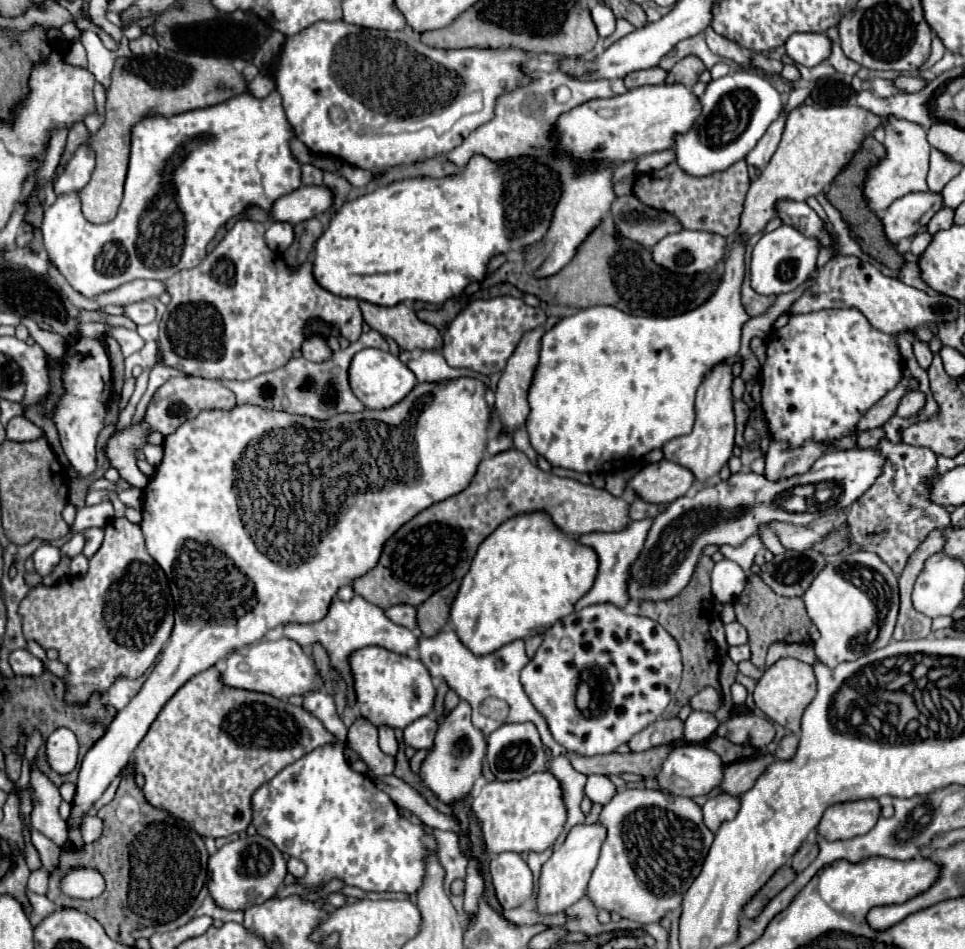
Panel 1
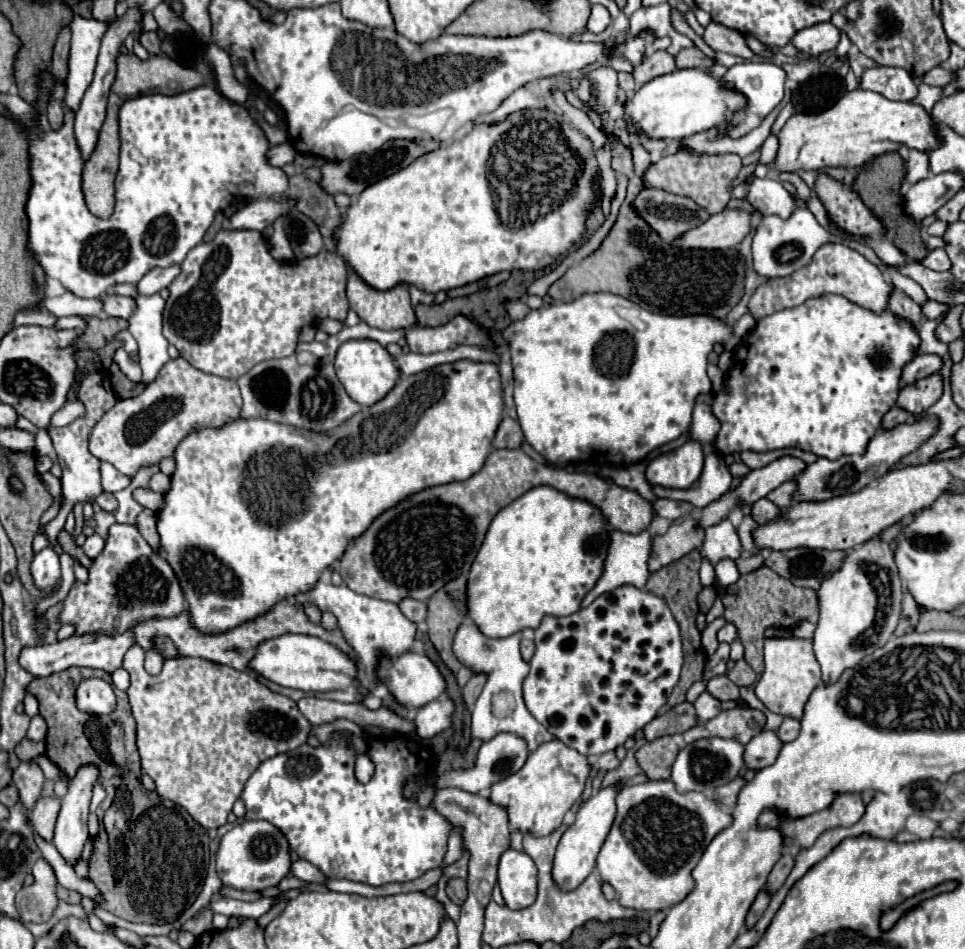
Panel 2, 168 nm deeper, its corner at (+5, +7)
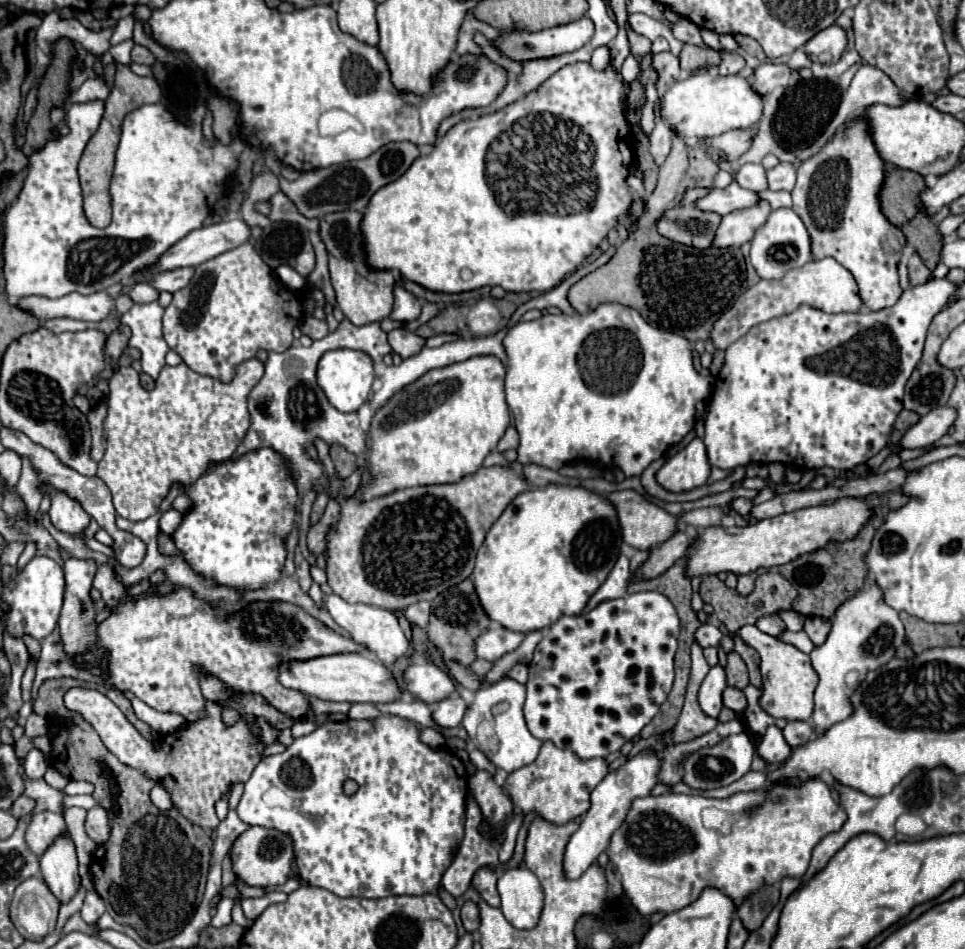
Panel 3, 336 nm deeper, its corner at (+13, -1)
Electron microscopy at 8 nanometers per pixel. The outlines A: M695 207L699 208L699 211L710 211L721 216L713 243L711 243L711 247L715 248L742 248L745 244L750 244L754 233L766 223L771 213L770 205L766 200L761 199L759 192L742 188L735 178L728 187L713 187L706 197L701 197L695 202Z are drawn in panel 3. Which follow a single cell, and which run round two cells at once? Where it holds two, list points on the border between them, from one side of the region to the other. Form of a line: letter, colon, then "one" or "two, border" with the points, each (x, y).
A: two, border (760, 198), (751, 207), (734, 209), (721, 217)

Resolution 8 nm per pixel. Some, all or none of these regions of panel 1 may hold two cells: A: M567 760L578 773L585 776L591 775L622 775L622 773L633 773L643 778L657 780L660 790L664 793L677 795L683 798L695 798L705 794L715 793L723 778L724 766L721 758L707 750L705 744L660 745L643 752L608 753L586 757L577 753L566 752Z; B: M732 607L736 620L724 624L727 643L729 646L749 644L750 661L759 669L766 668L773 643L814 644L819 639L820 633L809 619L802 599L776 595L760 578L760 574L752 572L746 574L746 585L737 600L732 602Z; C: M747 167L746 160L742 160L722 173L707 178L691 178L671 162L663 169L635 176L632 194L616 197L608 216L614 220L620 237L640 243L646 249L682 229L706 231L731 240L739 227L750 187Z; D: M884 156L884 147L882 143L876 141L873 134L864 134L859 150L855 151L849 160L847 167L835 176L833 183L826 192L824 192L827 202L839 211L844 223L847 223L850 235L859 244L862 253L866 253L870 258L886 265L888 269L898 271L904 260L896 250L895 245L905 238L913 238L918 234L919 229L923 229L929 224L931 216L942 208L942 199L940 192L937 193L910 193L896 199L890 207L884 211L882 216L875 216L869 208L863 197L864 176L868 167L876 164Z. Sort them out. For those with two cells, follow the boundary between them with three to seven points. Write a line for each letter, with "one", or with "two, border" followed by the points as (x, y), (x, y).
A: two, border (674, 745), (660, 763), (654, 778)
B: two, border (736, 619), (746, 630), (748, 643)
C: two, border (632, 195), (644, 204), (670, 214), (682, 228)
D: two, border (879, 217), (884, 237), (894, 246)

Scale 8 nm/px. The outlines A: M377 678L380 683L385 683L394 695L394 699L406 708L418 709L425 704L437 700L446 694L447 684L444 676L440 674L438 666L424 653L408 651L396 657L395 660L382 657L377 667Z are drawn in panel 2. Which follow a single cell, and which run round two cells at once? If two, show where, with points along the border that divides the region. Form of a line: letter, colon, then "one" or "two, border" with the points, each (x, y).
A: one

